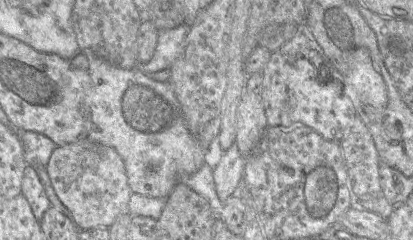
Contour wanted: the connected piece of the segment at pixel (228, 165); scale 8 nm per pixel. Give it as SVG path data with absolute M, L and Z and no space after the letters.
M234 142L229 149L223 152L214 168L215 191L223 205L242 183L245 159Z

